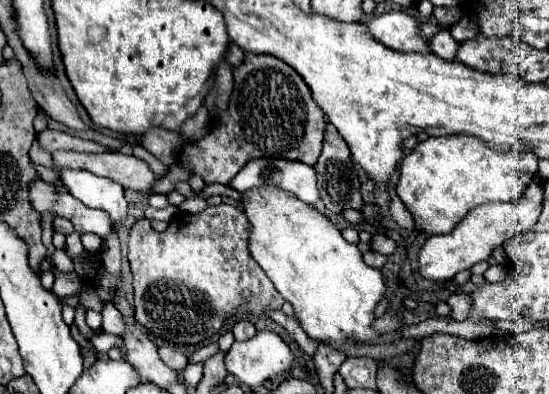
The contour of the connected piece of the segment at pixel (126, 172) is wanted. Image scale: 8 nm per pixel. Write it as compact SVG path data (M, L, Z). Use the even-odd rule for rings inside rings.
M52 152L52 162L56 170L62 168L78 168L90 170L92 174L110 178L124 188L136 192L148 192L158 176L150 170L144 160L134 156L126 156L122 152L102 152L102 154L86 154L86 152Z

